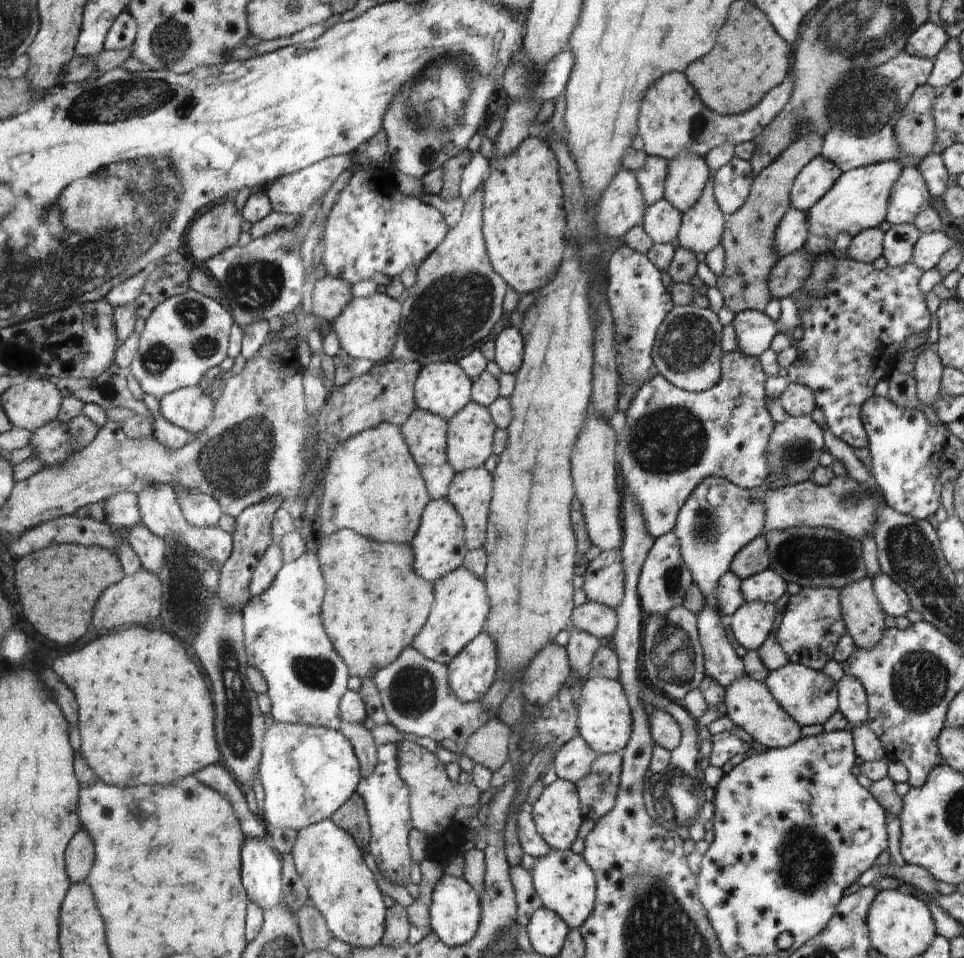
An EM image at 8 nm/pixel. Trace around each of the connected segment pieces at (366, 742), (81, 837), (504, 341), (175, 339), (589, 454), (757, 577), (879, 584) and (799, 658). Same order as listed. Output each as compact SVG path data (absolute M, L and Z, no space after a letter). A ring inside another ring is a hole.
M345 721L341 722L338 730L342 731L342 734L345 734L346 738L349 738L350 742L353 743L353 749L360 760L361 774L363 776L372 774L372 770L374 770L374 766L378 762L378 757L377 747L374 744L370 730L366 729L362 723L352 724Z
M81 828L80 832L74 837L74 842L70 844L68 850L68 870L72 876L72 882L86 882L86 878L90 876L94 862L96 862L96 846L92 842L92 834L90 830Z
M512 325L495 338L495 362L504 374L515 375L524 364L525 341Z
M191 288L186 294L169 298L147 319L140 338L139 354L130 365L144 393L161 401L181 388L198 386L208 370L222 366L222 362L228 358L234 321L234 315L228 305L225 305L222 295L211 297Z
M590 412L590 426L578 442L578 454L574 454L574 482L578 482L578 500L582 502L582 512L588 527L589 537L600 551L618 550L624 541L622 520L620 520L620 490L618 490L618 468L616 468L617 444L616 434L610 428L606 416Z
M766 569L741 581L740 590L745 600L774 604L787 591L787 582L772 569Z
M882 573L876 574L874 576L874 590L886 614L896 618L906 616L906 612L910 608L909 596L906 596L906 591L902 590L902 587L898 586L893 578L888 578L886 574Z
M832 586L806 587L790 596L776 640L786 652L788 663L803 664L821 671L834 658L838 658L838 646L842 646L842 636L846 633L841 590Z

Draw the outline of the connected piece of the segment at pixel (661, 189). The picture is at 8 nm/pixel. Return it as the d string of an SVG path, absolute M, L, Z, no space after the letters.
M647 156L644 165L634 171L637 174L638 186L645 194L647 206L652 206L665 196L665 181L669 174L669 159L658 156Z

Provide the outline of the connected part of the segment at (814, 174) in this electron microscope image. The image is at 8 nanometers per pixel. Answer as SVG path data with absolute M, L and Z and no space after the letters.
M819 155L813 159L814 162L810 162L806 170L802 170L802 178L798 178L798 182L793 182L794 208L802 212L812 208L843 173L840 167L826 160L824 156Z

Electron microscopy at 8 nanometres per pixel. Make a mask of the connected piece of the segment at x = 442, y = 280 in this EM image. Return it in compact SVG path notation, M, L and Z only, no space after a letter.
M481 185L474 190L472 198L464 202L461 217L450 227L445 240L418 266L416 282L402 303L400 332L394 345L395 360L418 362L423 367L432 360L434 350L434 363L452 361L456 354L482 342L502 318L506 284L489 261L482 236L483 202L484 186Z

